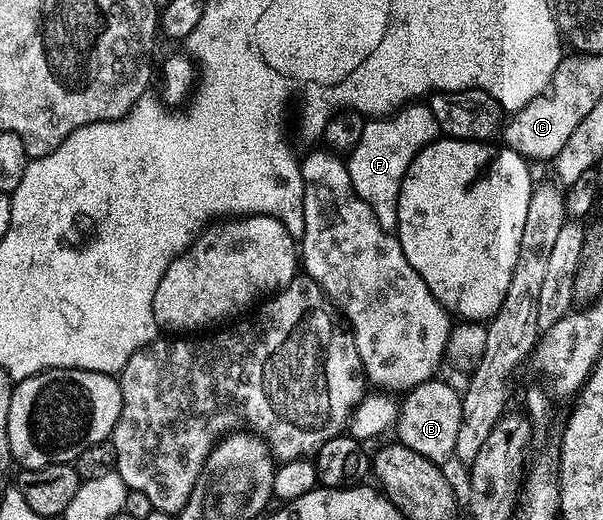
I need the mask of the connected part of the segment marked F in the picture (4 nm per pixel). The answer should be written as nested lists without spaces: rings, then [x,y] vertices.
[[[410,103],[387,117],[366,120],[363,136],[359,138],[359,143],[355,143],[355,147],[348,150],[347,164],[353,189],[359,195],[359,199],[363,199],[363,203],[367,203],[367,207],[371,207],[379,227],[390,231],[396,230],[397,196],[399,187],[403,183],[403,175],[407,175],[407,167],[411,167],[415,155],[419,155],[419,151],[423,151],[423,147],[438,140],[438,137],[439,130],[435,123],[435,115],[431,115],[428,104],[425,103]]]

